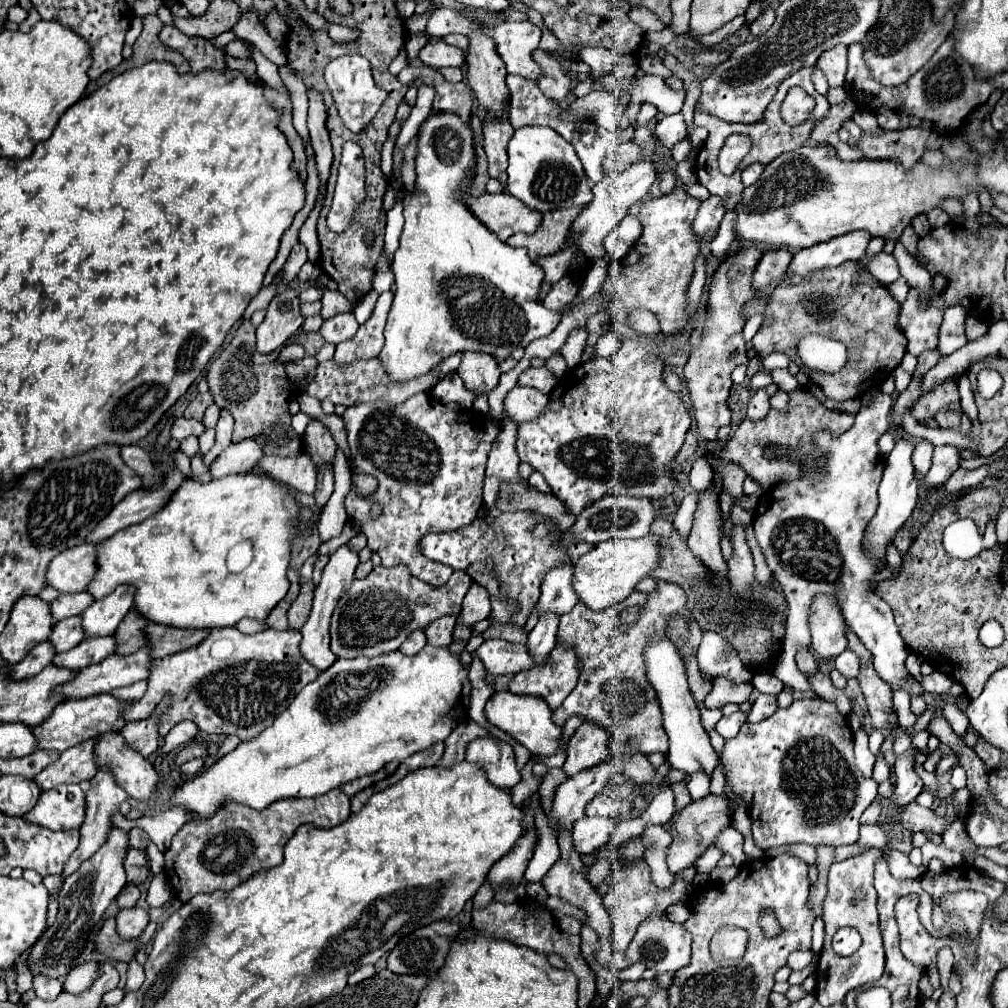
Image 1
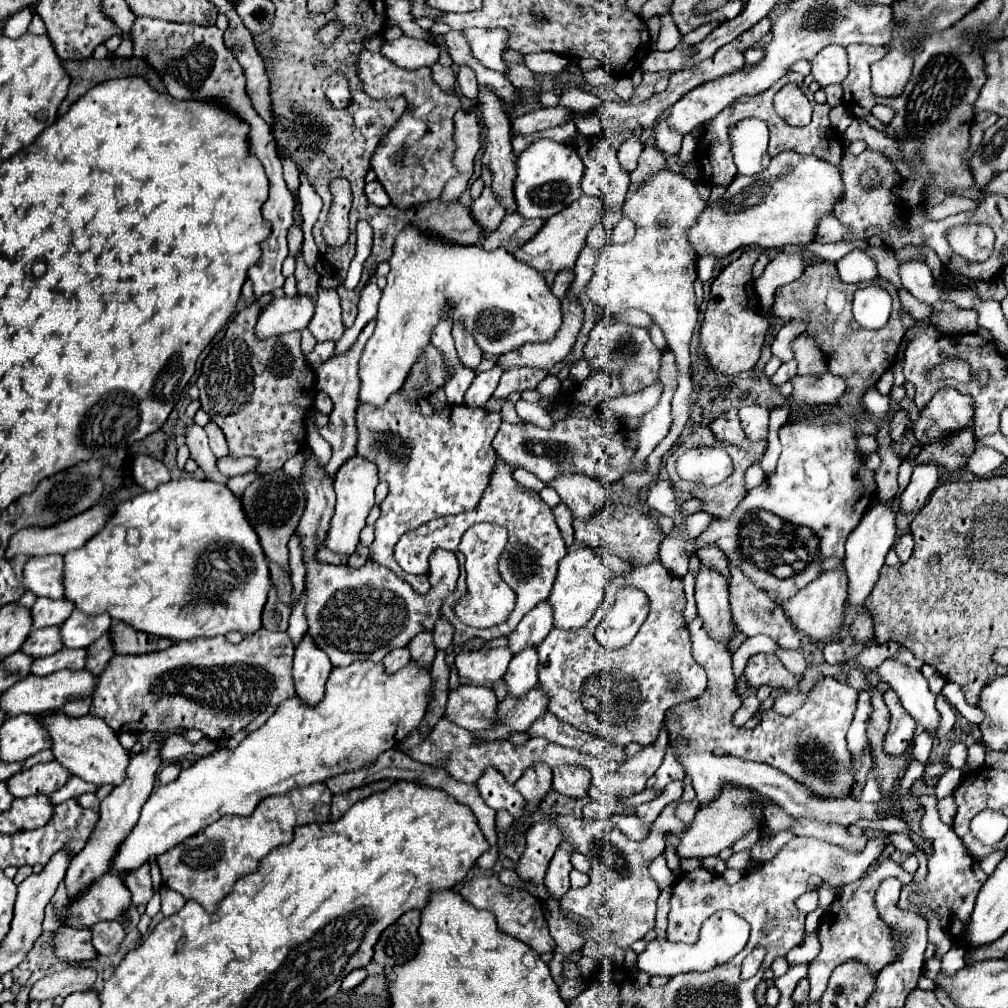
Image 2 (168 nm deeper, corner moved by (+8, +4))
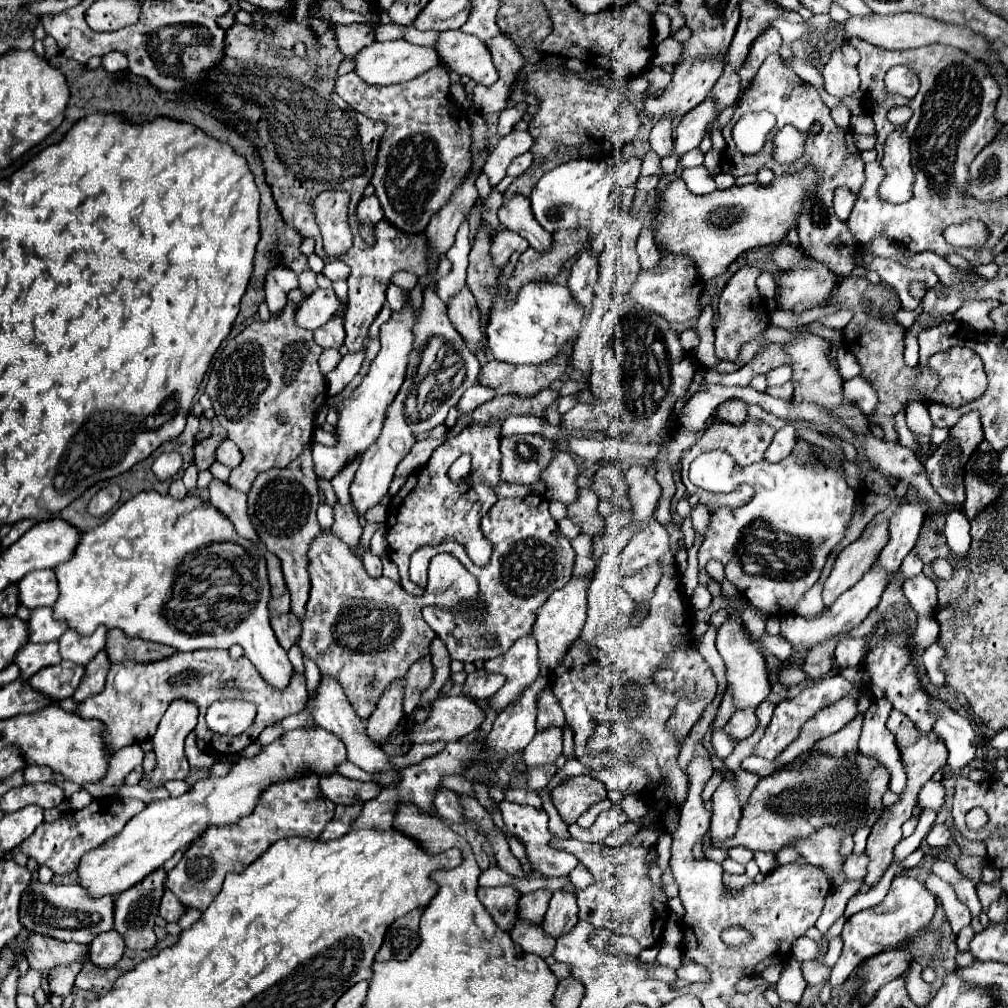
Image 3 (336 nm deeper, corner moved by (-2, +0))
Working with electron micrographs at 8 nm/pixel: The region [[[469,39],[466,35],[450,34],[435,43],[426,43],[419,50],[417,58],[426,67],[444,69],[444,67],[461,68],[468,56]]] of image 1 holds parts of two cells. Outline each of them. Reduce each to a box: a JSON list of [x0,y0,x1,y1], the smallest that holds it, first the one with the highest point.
[[442,34,470,56],[417,40,466,69]]

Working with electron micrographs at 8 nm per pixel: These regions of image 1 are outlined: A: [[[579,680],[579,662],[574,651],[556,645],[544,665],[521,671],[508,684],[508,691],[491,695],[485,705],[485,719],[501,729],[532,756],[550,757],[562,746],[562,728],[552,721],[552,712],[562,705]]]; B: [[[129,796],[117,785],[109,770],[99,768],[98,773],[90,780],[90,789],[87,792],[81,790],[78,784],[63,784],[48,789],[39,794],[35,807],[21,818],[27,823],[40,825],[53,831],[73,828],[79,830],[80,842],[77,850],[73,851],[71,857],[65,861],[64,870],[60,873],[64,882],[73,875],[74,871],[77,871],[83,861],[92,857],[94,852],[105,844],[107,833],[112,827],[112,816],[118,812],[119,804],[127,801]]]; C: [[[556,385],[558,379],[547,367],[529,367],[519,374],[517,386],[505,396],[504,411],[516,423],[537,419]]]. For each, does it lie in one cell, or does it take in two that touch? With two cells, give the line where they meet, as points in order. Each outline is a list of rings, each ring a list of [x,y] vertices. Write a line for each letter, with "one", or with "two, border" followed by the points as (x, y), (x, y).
A: two, border (508, 690), (517, 694), (530, 694), (539, 697), (552, 711)
B: two, border (85, 792), (84, 818), (79, 829)
C: two, border (517, 386), (521, 384), (533, 387), (548, 396)

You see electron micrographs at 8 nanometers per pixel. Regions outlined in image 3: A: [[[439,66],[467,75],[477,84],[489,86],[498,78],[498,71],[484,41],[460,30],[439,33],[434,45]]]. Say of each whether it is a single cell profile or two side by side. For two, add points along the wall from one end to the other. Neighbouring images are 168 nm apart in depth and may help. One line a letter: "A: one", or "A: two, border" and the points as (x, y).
A: one

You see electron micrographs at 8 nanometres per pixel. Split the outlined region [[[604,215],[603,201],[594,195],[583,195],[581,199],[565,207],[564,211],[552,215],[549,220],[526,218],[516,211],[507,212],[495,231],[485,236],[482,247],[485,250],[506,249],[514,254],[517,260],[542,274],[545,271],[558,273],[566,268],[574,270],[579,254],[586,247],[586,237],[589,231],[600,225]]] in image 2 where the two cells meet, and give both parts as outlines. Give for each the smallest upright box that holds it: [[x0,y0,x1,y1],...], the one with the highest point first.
[[514,195,605,274],[482,211,546,254]]

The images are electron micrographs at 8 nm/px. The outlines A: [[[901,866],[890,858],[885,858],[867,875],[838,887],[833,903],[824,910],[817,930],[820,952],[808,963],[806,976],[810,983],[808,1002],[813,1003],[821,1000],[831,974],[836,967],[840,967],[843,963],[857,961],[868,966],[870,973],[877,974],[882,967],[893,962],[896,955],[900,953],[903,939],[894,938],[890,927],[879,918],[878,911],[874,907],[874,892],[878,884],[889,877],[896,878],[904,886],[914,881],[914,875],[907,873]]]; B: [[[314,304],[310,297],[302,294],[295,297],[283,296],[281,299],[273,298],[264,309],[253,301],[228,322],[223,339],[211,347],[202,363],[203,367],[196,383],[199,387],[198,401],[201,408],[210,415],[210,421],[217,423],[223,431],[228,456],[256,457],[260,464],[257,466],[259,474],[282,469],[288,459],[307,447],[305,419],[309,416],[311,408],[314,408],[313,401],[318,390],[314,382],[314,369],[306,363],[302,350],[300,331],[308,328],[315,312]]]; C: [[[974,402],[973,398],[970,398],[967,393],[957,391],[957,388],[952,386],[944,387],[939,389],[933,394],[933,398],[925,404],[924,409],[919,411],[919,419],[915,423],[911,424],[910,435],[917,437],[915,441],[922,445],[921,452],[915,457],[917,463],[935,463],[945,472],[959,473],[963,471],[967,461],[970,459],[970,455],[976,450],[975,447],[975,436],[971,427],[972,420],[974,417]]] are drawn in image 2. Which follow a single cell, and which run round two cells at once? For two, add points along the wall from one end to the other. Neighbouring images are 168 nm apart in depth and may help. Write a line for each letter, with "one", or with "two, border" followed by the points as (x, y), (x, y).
A: one
B: two, border (263, 309), (253, 327), (254, 335), (258, 339), (264, 340), (292, 330), (299, 331)
C: two, border (970, 426), (962, 426), (956, 430), (948, 431), (933, 440), (921, 444)

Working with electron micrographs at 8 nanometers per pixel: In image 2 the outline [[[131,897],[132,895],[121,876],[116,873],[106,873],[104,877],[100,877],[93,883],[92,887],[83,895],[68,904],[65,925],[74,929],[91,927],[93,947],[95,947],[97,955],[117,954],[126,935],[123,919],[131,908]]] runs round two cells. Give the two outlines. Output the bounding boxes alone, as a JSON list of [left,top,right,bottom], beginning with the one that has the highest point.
[[65,873,131,929],[92,920,126,956]]

